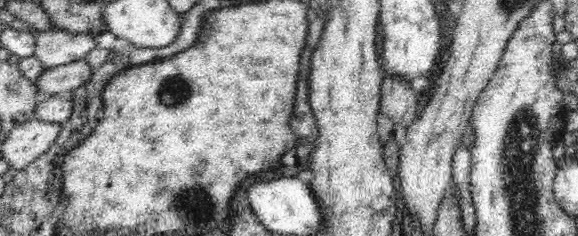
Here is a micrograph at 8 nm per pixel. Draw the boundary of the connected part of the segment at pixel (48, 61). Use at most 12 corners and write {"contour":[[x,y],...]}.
{"contour":[[39,32],[35,58],[41,68],[84,60],[95,36]]}

